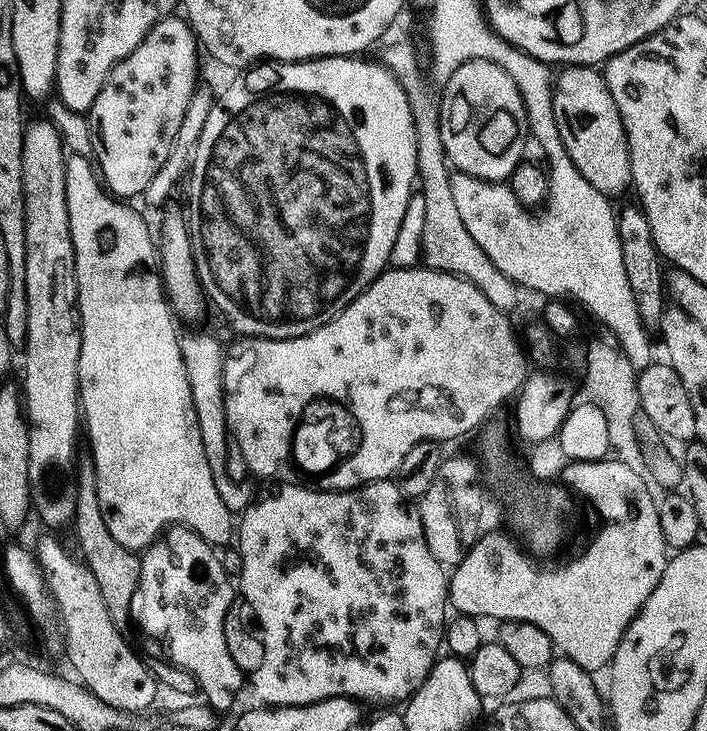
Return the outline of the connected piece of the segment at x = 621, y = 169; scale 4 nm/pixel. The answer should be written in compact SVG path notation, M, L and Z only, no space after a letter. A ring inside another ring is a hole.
M568 66L554 80L554 118L568 156L580 174L598 192L609 198L622 195L632 183L628 136L618 106L603 75L595 67Z

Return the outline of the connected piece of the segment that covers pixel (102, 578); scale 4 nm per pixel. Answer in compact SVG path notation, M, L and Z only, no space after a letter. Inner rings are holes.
M84 458L79 461L78 471L74 476L74 499L76 502L74 529L76 528L76 540L80 543L79 555L94 574L94 578L98 578L98 587L102 590L102 598L106 598L110 618L116 623L117 628L127 629L128 620L130 624L132 616L132 606L136 603L136 592L140 588L141 557L115 541L114 534L110 534L110 530L107 529L98 502L96 466L91 459Z

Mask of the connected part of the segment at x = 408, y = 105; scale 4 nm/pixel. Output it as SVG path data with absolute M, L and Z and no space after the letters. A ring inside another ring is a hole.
M330 56L327 60L309 60L307 62L264 62L251 70L245 71L224 93L219 93L218 99L213 103L210 110L210 118L206 118L206 130L202 130L202 138L196 147L196 155L190 165L190 181L192 185L188 188L188 210L186 209L186 219L189 234L192 238L193 258L196 263L196 272L200 278L205 297L210 301L211 307L217 308L234 327L240 331L239 335L244 338L255 338L257 340L293 340L302 338L322 326L326 326L342 310L346 310L354 303L360 295L372 285L378 277L384 275L386 269L392 263L392 251L394 242L398 239L398 229L402 226L402 218L406 215L406 206L410 206L414 189L418 184L418 173L421 171L420 157L422 151L419 142L416 140L414 113L412 112L412 100L408 92L401 86L398 77L392 75L391 70L383 63L371 64L368 58L353 58L351 56ZM260 96L260 116L234 116L236 112L244 110L250 102L254 102Z

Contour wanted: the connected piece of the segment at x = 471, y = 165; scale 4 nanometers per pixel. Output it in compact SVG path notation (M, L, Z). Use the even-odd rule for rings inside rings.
M472 60L443 85L442 92L442 152L448 155L452 168L474 179L511 181L514 170L525 163L524 151L530 145L527 110L514 79L500 66Z

